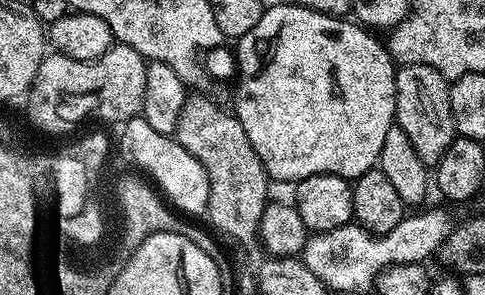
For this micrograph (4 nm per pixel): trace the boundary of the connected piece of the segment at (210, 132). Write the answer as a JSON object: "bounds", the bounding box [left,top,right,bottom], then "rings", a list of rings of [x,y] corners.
{"bounds":[175,97,270,232],"rings":[[[209,97],[190,98],[185,105],[185,112],[181,114],[181,124],[177,127],[175,136],[177,142],[203,165],[203,169],[209,178],[209,210],[207,219],[210,219],[212,226],[219,232],[222,227],[255,227],[260,229],[260,221],[263,211],[269,200],[270,178],[265,173],[265,166],[261,164],[259,153],[251,145],[247,133],[243,133],[243,125],[238,121],[236,114],[224,111],[216,107]]]}

